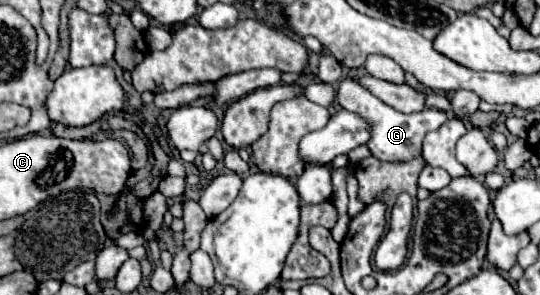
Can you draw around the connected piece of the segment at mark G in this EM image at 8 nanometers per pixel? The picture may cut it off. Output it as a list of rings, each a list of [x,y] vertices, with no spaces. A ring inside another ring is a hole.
[[[346,78],[340,82],[336,100],[342,108],[360,114],[362,118],[366,118],[372,124],[372,138],[368,140],[368,148],[372,150],[372,156],[376,156],[378,160],[384,160],[384,162],[398,162],[398,160],[406,162],[406,160],[412,160],[418,154],[422,154],[424,136],[430,130],[438,130],[448,118],[446,112],[436,110],[436,108],[426,108],[416,114],[396,112],[392,106],[388,106],[380,98],[376,98],[370,90],[362,88],[362,84],[358,84],[358,80],[354,80],[354,78]]]

